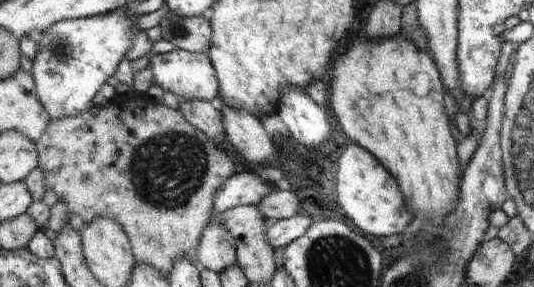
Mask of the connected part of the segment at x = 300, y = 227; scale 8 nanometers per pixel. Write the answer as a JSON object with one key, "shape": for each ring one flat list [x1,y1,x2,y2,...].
{"shape":[[301,212,292,218,271,222,270,228,267,230,267,237,274,248,278,248,278,246,286,248,304,236,314,223,316,223,314,218]]}

